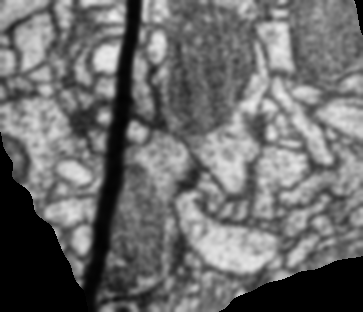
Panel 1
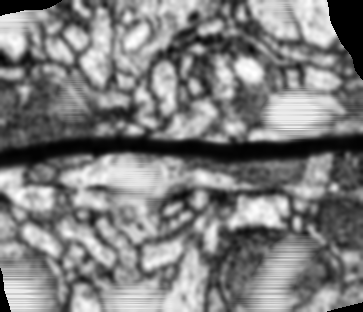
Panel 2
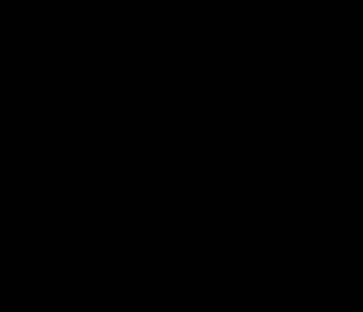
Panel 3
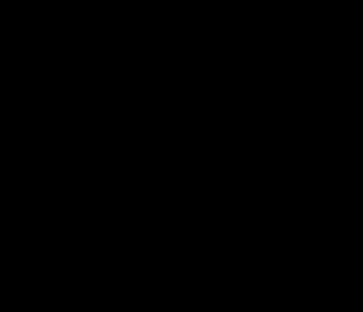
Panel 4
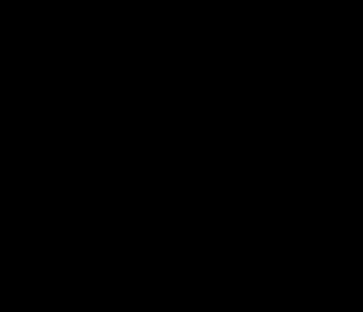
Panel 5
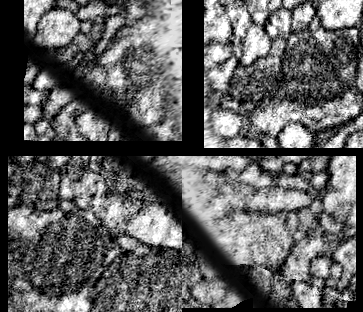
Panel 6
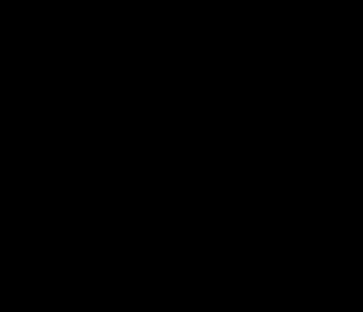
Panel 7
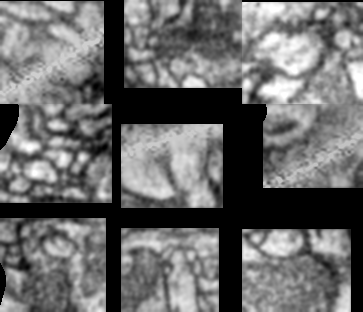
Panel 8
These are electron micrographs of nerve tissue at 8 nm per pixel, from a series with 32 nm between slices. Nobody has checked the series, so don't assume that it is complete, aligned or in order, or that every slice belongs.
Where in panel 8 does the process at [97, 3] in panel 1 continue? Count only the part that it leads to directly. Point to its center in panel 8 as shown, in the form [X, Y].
[39, 170]

